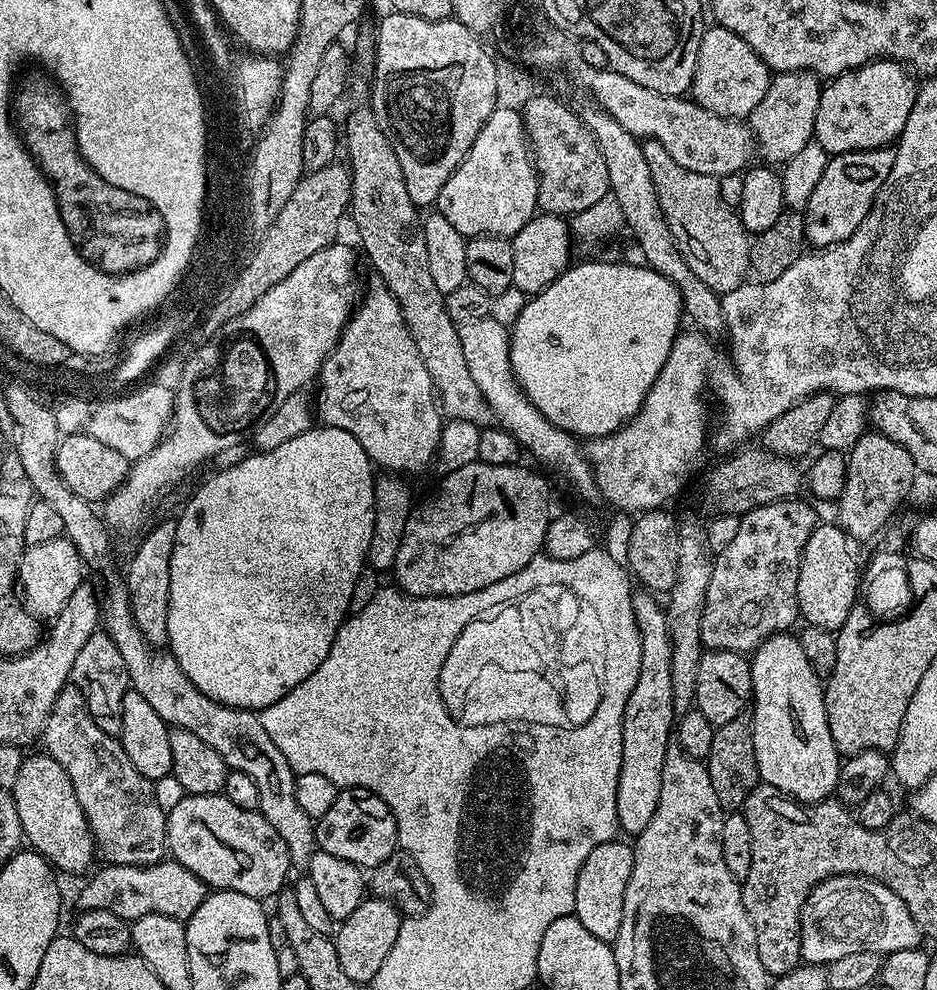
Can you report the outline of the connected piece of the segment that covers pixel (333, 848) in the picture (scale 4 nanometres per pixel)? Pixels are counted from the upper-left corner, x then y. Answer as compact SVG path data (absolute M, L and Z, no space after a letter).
M346 788L337 791L334 806L330 806L330 810L326 810L326 814L322 814L322 818L315 821L314 825L316 846L319 851L335 854L338 858L346 858L346 862L354 862L365 870L371 870L386 862L386 858L390 858L390 854L398 848L396 819L390 806L386 806L382 798L378 798L373 792L367 792L365 788Z

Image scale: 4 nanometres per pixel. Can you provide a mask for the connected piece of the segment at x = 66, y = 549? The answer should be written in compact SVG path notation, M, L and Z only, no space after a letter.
M67 538L25 547L18 573L23 603L33 616L44 622L51 621L60 613L62 606L66 606L70 594L78 590L78 586L85 579L84 572L86 573L86 565L81 560L78 550Z

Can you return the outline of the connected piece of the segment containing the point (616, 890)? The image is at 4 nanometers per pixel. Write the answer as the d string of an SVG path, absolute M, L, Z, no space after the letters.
M617 838L610 842L602 842L602 846L594 846L594 851L582 862L582 870L578 870L578 886L574 890L574 913L578 922L594 934L594 938L602 938L609 942L615 940L618 926L622 926L622 902L626 898L626 882L630 882L630 870L634 870L633 845L623 844Z

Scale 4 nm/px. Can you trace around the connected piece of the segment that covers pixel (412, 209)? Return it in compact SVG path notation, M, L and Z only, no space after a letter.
M371 107L356 108L348 116L348 125L343 125L343 135L346 137L346 148L348 144L348 160L350 171L352 173L352 202L350 205L350 220L356 223L356 232L360 235L360 244L364 247L364 252L368 255L368 260L372 263L372 268L377 277L390 290L390 294L394 294L394 298L398 302L398 306L402 310L402 318L406 322L406 326L410 330L410 334L414 338L414 342L418 346L418 354L422 354L422 362L426 366L426 370L430 370L430 378L436 387L436 395L439 399L440 406L445 417L461 420L462 422L474 422L475 424L484 426L489 423L490 409L486 398L482 394L482 390L478 390L478 382L474 382L474 377L470 374L470 366L466 366L466 354L462 354L462 338L460 330L450 318L450 314L446 310L446 302L444 301L445 293L438 290L438 285L434 283L434 277L430 275L430 261L426 254L426 238L424 237L424 221L422 219L421 209L414 202L410 202L410 194L406 191L406 178L402 178L402 166L398 162L398 154L394 154L394 146L390 146L390 142L386 138L384 131L378 126L375 114L372 113Z

